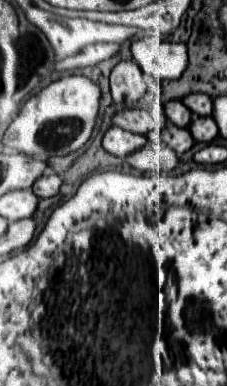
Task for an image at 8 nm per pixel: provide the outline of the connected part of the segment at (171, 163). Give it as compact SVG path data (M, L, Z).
M146 144L144 148L132 152L126 162L140 172L170 172L178 164L178 154L168 146Z

